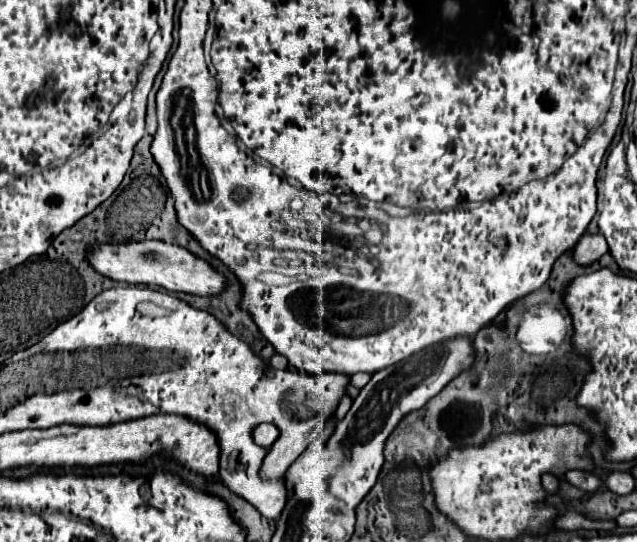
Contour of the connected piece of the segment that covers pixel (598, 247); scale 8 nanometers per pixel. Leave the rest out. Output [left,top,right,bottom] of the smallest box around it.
[574,233,608,265]

